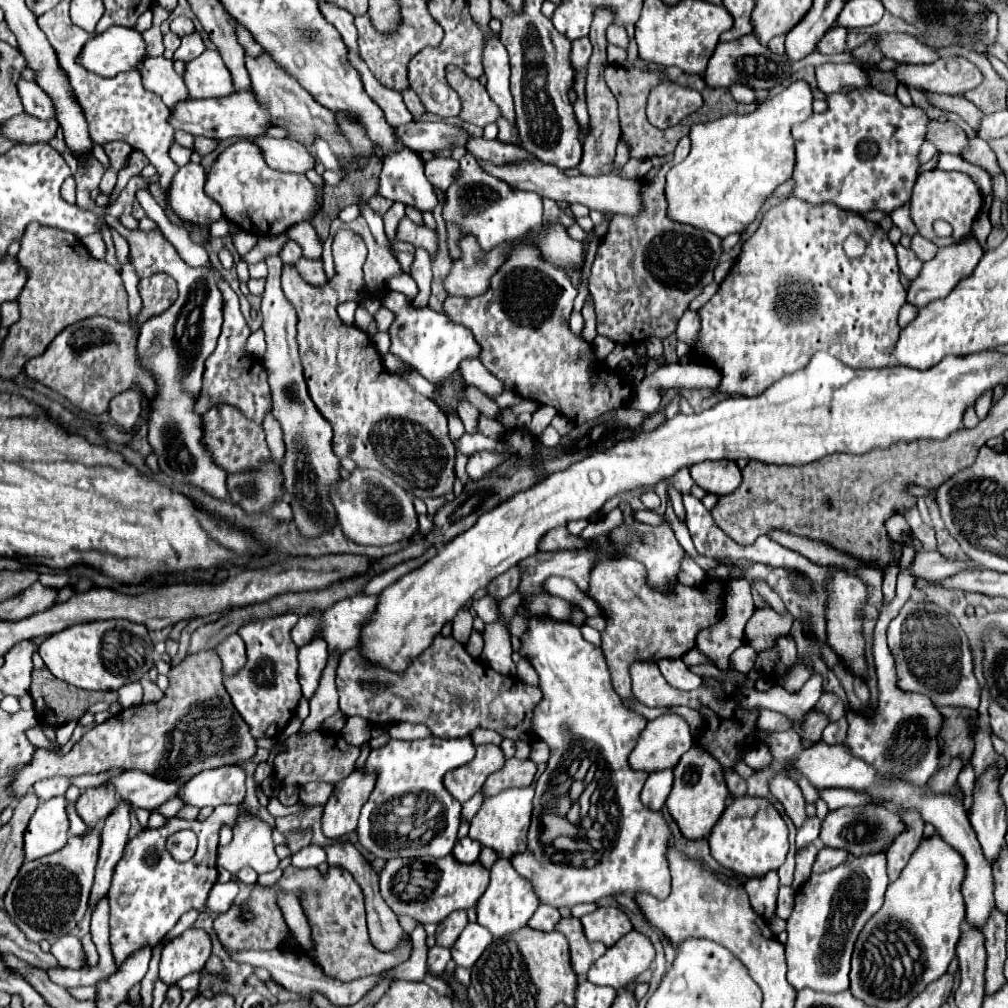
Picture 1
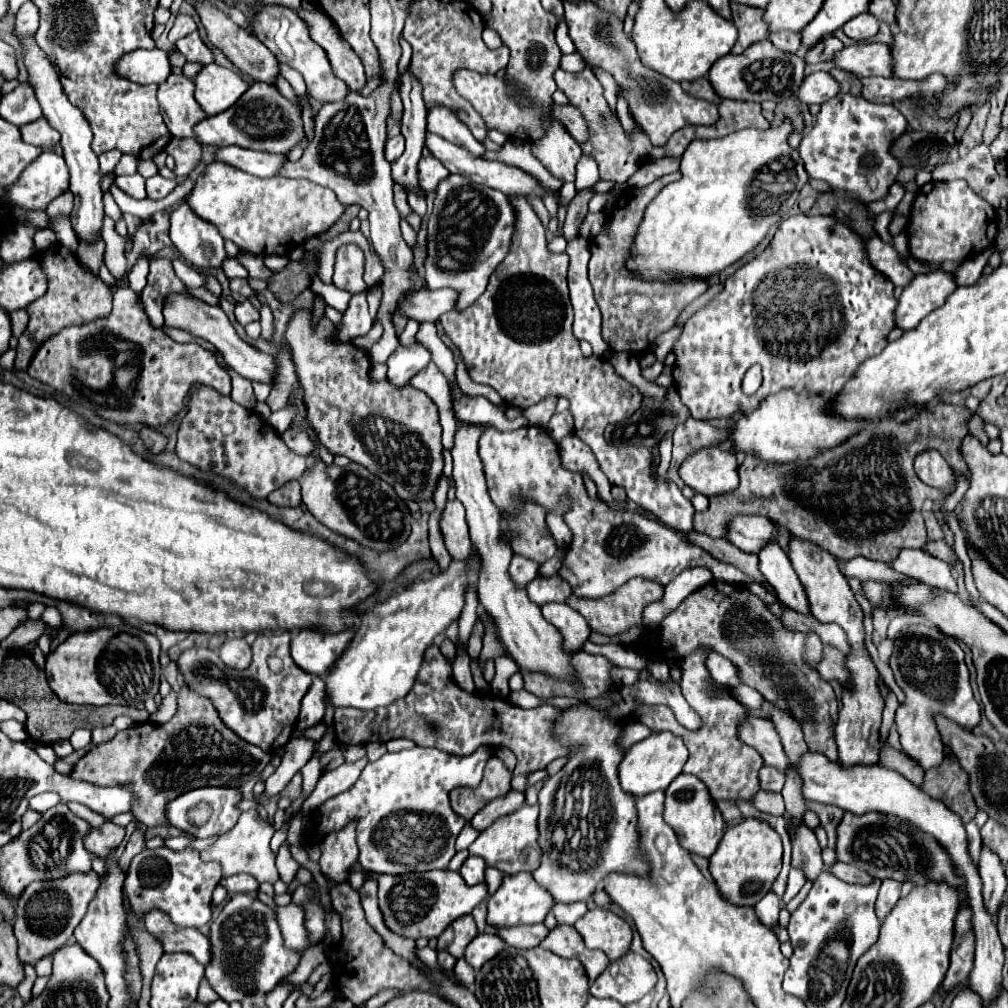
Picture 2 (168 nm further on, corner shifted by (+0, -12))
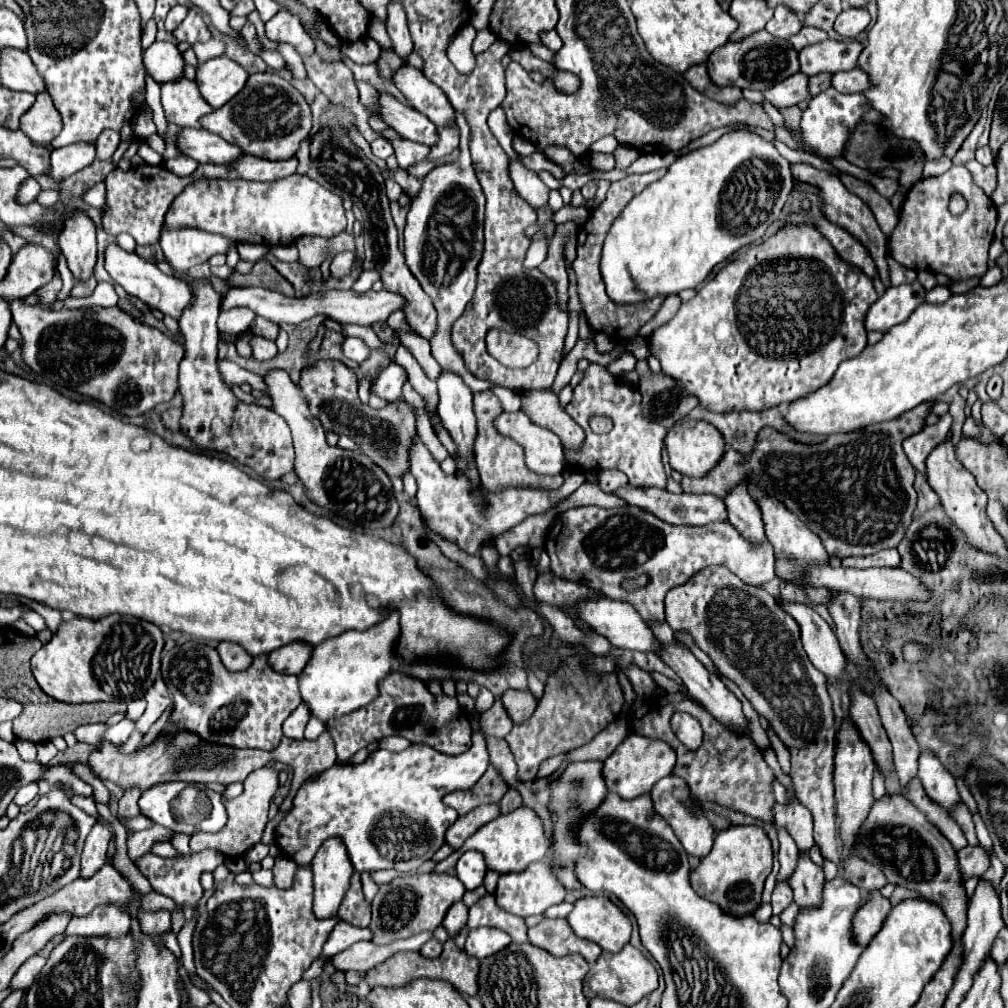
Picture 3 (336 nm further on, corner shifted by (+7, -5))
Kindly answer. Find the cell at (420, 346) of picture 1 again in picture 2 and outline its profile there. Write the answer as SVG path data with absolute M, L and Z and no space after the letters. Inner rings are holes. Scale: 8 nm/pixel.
M415 343L413 347L399 345L399 349L389 357L387 381L397 389L403 389L409 385L413 375L417 375L417 371L421 371L421 367L425 367L425 363L429 361L431 353L423 345L419 343Z

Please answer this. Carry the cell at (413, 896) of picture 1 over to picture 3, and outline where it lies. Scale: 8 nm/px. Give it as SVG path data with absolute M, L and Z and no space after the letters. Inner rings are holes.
M414 874L414 876L398 876L388 884L380 884L376 898L372 900L372 924L370 930L374 932L374 944L390 944L400 938L408 938L412 934L434 930L442 924L448 908L462 900L466 888L464 884L452 874Z

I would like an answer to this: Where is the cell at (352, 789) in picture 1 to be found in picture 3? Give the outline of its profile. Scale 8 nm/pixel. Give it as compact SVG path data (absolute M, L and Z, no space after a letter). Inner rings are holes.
M330 838L318 848L312 860L312 872L314 914L318 918L332 918L340 908L340 902L350 886L350 876L354 872L342 840Z

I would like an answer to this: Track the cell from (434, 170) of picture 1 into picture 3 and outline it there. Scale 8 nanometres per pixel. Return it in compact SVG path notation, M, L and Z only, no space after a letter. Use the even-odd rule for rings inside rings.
M392 140L396 158L398 158L398 166L400 168L410 168L416 162L426 160L426 156L430 154L430 146L424 144L414 144L410 140Z

